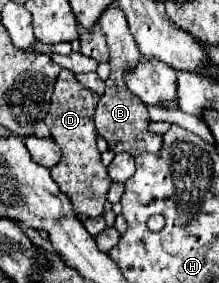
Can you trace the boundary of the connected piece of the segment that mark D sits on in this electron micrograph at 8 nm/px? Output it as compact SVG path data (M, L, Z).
M63 69L55 81L55 89L51 95L51 107L47 117L43 119L51 131L51 139L61 147L63 157L57 167L51 167L51 177L59 185L59 189L71 199L73 211L77 215L87 217L99 217L103 213L103 203L107 199L109 191L109 175L107 169L101 165L101 153L95 147L95 107L97 107L99 95L81 87L77 83L75 75L69 69Z

